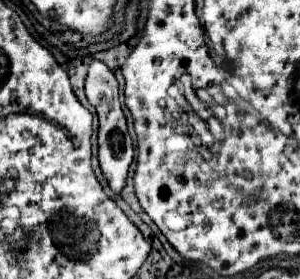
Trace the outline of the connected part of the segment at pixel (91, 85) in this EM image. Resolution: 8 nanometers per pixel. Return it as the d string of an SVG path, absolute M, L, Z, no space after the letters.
M93 60L89 64L85 92L87 92L87 100L93 104L93 108L97 110L97 116L99 116L99 164L101 164L105 178L109 180L111 190L119 194L121 188L125 186L125 178L127 178L129 166L133 162L133 144L131 144L131 138L127 134L125 114L123 114L121 104L119 104L117 80L115 80L113 72L103 62Z

